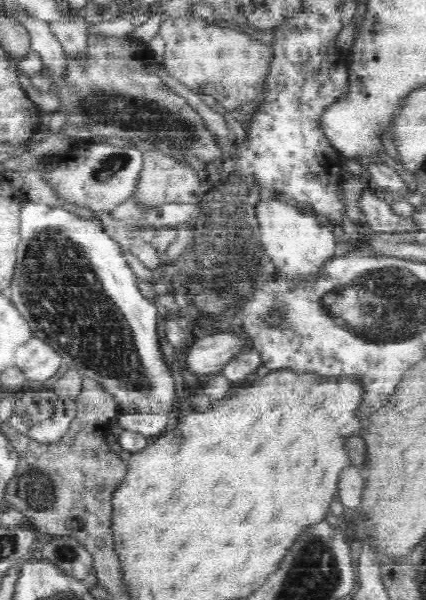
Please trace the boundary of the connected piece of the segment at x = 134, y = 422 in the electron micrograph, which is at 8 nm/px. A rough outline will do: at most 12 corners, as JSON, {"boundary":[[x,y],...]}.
{"boundary":[[119,412],[114,424],[148,437],[170,427],[168,415]]}

